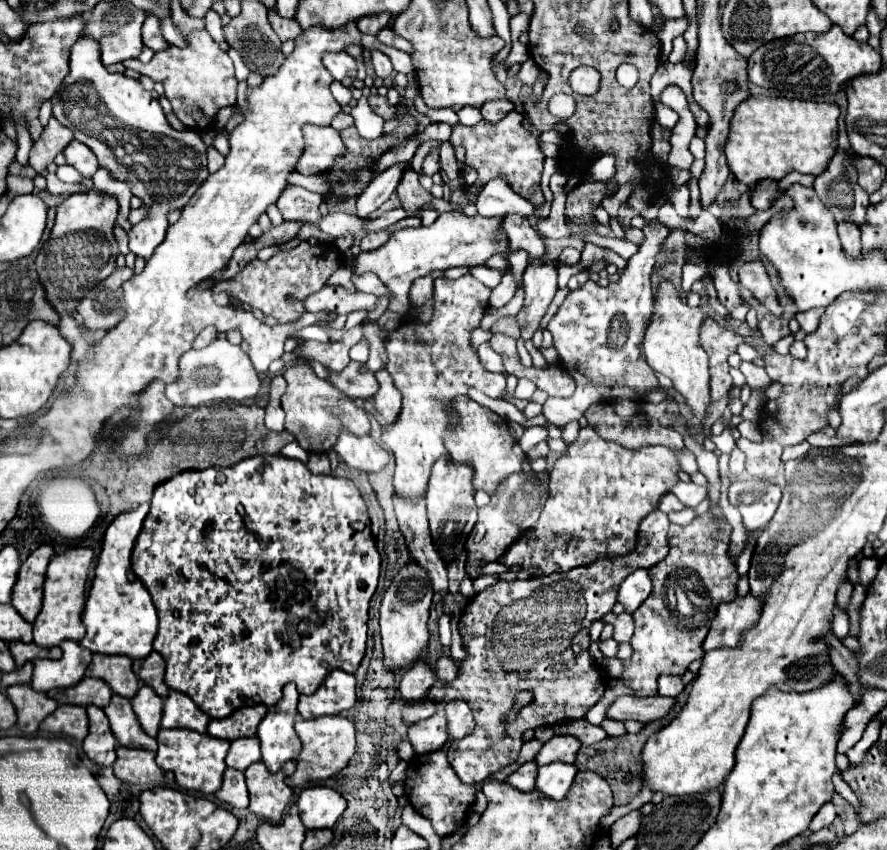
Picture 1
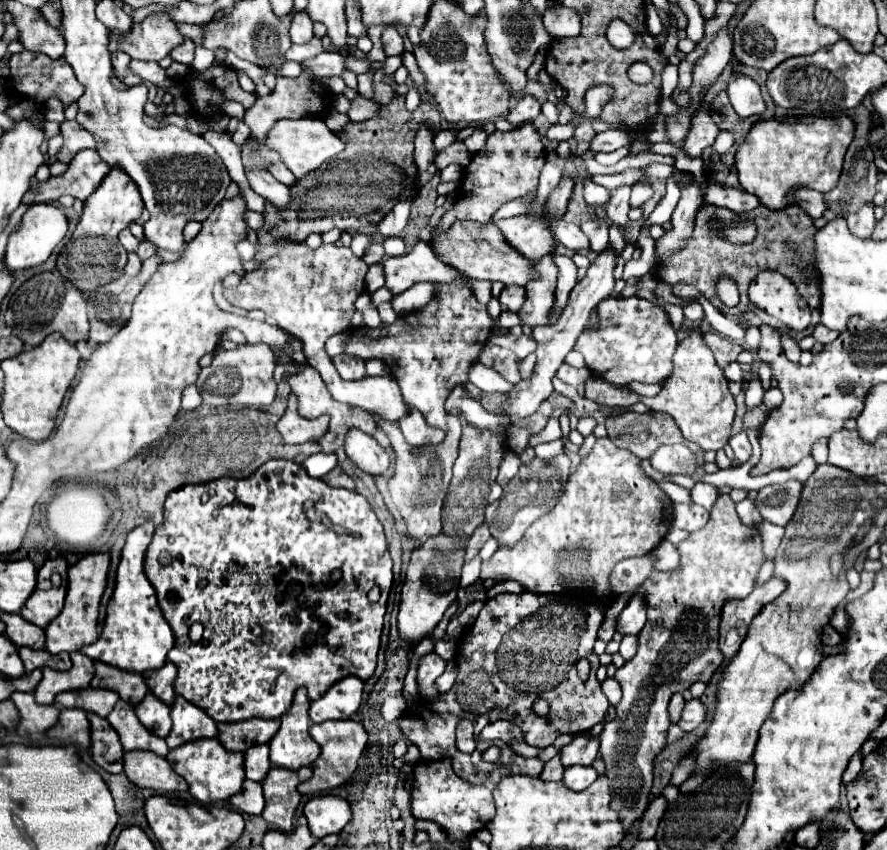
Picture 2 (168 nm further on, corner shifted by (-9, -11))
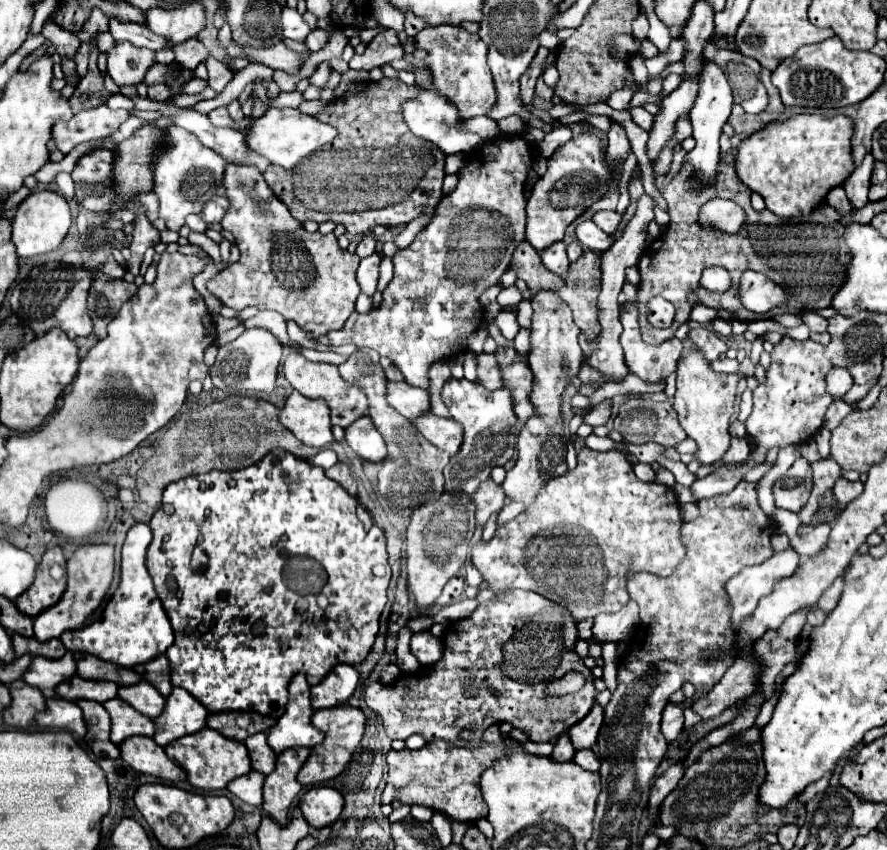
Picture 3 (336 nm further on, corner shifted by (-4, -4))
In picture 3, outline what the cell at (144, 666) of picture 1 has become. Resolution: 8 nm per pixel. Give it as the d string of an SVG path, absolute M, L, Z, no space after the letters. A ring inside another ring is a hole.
M164 654L158 656L158 658L154 658L154 660L150 660L150 664L144 664L144 678L146 678L146 682L154 684L154 688L158 688L158 692L164 698L172 692L168 658Z

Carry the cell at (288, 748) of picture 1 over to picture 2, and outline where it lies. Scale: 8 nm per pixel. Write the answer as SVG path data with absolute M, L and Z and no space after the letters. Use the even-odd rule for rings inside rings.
M301 687L295 693L289 711L281 715L281 727L269 741L271 763L275 767L297 771L305 765L311 767L313 761L319 757L321 749L309 735L309 705L311 701L307 697L307 689Z

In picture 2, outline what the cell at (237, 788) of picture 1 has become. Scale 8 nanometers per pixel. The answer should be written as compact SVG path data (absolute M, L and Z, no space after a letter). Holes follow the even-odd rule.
M245 781L241 791L229 799L229 803L245 815L261 815L263 811L263 793L261 793L261 783L257 781Z

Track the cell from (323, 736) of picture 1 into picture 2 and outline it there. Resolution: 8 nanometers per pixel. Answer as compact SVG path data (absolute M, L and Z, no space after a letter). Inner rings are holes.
M347 721L347 723L321 723L321 725L313 725L311 727L311 737L319 743L321 747L321 755L319 759L313 763L313 777L305 783L299 783L297 791L301 795L317 795L323 793L327 789L339 787L343 785L357 769L357 761L367 745L367 731L363 729L363 725L359 721Z

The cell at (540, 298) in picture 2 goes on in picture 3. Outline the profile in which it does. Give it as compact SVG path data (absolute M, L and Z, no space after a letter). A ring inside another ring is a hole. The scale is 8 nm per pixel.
M538 292L532 296L532 326L530 326L530 340L532 340L532 352L530 352L530 368L534 372L534 384L530 392L530 404L538 412L536 416L528 418L524 428L518 434L518 460L512 470L508 470L504 480L506 496L512 500L522 500L526 506L534 502L534 496L538 490L546 484L546 480L554 478L566 458L566 436L562 426L562 392L566 386L570 386L572 378L578 376L578 370L582 366L584 354L578 344L580 328L572 320L572 312L568 304L564 304L558 294L554 292Z

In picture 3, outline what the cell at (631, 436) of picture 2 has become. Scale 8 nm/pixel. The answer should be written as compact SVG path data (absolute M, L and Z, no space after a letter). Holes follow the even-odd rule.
M628 400L614 418L614 430L632 444L656 442L660 446L674 446L686 438L670 400Z

